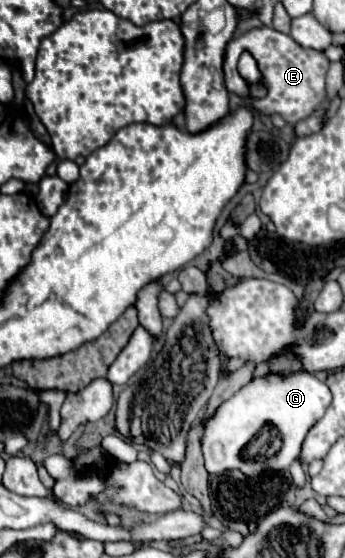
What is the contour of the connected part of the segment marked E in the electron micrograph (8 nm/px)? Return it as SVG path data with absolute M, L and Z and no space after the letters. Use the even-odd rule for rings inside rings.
M271 26L253 28L241 34L239 38L231 40L227 44L227 54L225 54L225 64L223 64L225 86L229 92L237 94L239 98L247 102L249 102L249 82L245 82L241 74L237 74L237 62L245 50L249 50L253 58L257 58L257 66L263 76L261 82L265 82L265 90L267 90L265 98L253 98L253 108L257 112L267 114L267 116L281 114L291 126L295 126L297 122L301 122L301 118L307 118L309 114L313 114L313 110L317 110L317 106L321 106L323 82L329 70L329 60L321 50L301 50L301 46L297 46L297 42L289 38L289 34L281 34L279 30Z

